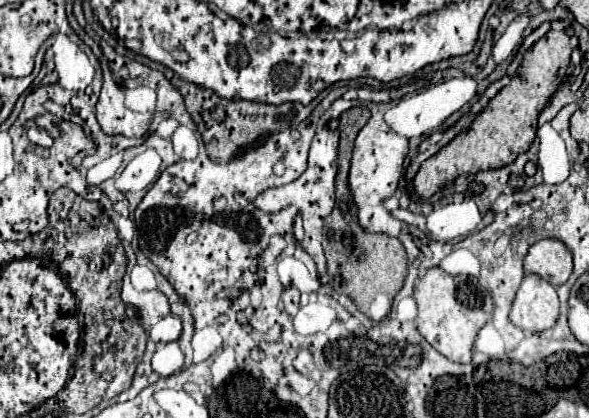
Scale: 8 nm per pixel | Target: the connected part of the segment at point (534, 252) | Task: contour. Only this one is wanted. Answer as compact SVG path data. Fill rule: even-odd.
M540 240L530 246L524 258L524 272L538 274L552 286L560 286L572 274L572 254L560 240Z

